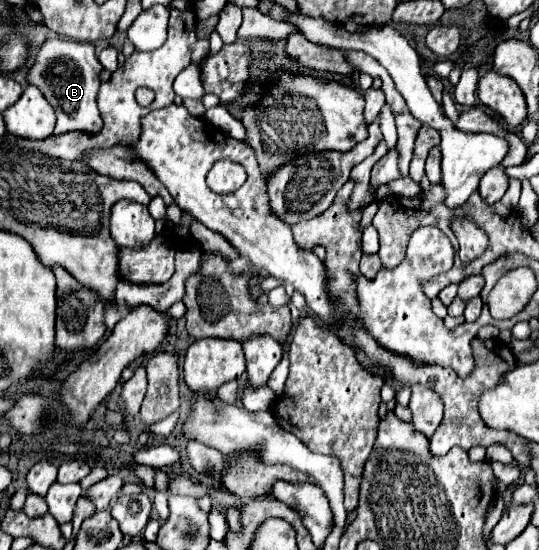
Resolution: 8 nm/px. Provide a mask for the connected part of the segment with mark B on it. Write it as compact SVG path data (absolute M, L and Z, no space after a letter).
M54 38L48 40L40 50L36 64L28 72L28 82L38 86L46 100L54 106L56 110L56 134L66 134L66 132L88 132L96 134L102 128L102 118L96 106L96 94L100 88L100 74L102 66L94 54L94 46L88 42L76 42L76 40L62 40Z

